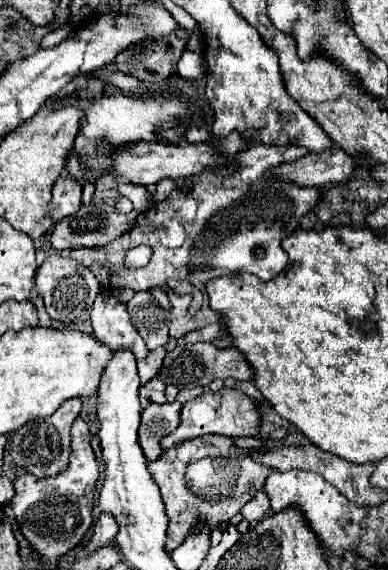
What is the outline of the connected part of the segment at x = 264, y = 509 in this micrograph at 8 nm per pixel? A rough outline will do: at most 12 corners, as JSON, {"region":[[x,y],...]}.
{"region":[[258,491],[240,511],[248,521],[270,513],[266,491]]}

